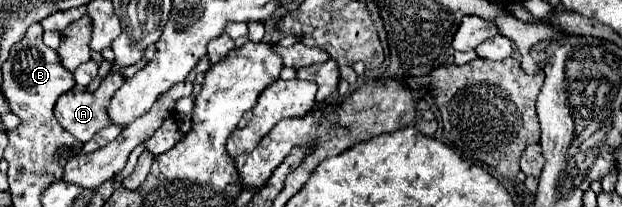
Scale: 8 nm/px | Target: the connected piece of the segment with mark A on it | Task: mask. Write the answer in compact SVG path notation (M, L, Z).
M109 73L94 92L87 91L85 86L75 84L75 86L73 86L69 92L65 92L65 94L57 100L57 104L55 104L55 118L57 118L57 122L59 122L67 132L71 132L77 140L87 142L87 140L93 138L101 128L105 128L105 126L111 124L107 109L113 94L121 88L123 82L125 82L125 78L123 78L121 74Z

